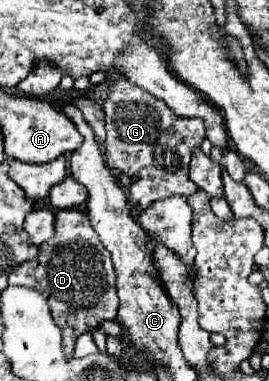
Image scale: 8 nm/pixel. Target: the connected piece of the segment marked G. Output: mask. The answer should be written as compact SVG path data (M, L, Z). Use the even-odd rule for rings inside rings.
M123 77L111 83L109 97L103 103L105 111L105 161L111 169L129 175L129 203L137 209L147 209L157 199L173 195L189 197L197 185L189 179L189 161L205 139L205 123L201 119L175 117L171 109L147 91L131 85Z

